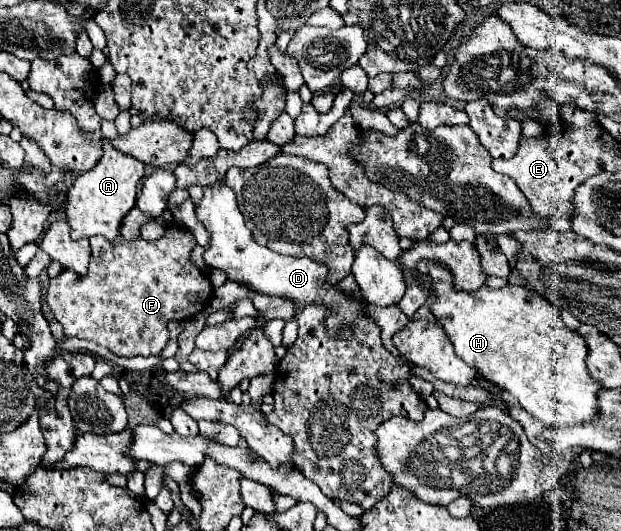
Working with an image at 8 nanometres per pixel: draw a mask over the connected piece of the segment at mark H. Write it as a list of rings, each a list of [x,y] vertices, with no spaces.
[[[429,260],[419,262],[413,272],[405,272],[405,280],[411,284],[423,274],[431,278],[423,286],[437,294],[431,310],[453,342],[457,356],[475,366],[485,380],[507,390],[529,414],[547,426],[589,424],[601,414],[597,394],[603,384],[589,376],[585,362],[587,344],[577,330],[561,322],[559,310],[547,298],[509,284],[499,290],[487,286],[477,292],[455,290],[451,274]]]

